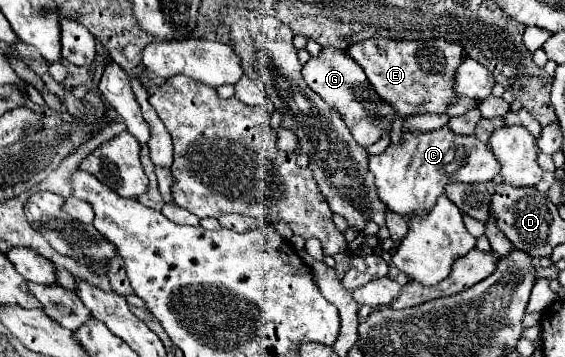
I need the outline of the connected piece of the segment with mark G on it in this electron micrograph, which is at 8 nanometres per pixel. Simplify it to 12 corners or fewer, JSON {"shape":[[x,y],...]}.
{"shape":[[326,47],[302,75],[358,145],[390,131],[396,109],[344,51]]}

